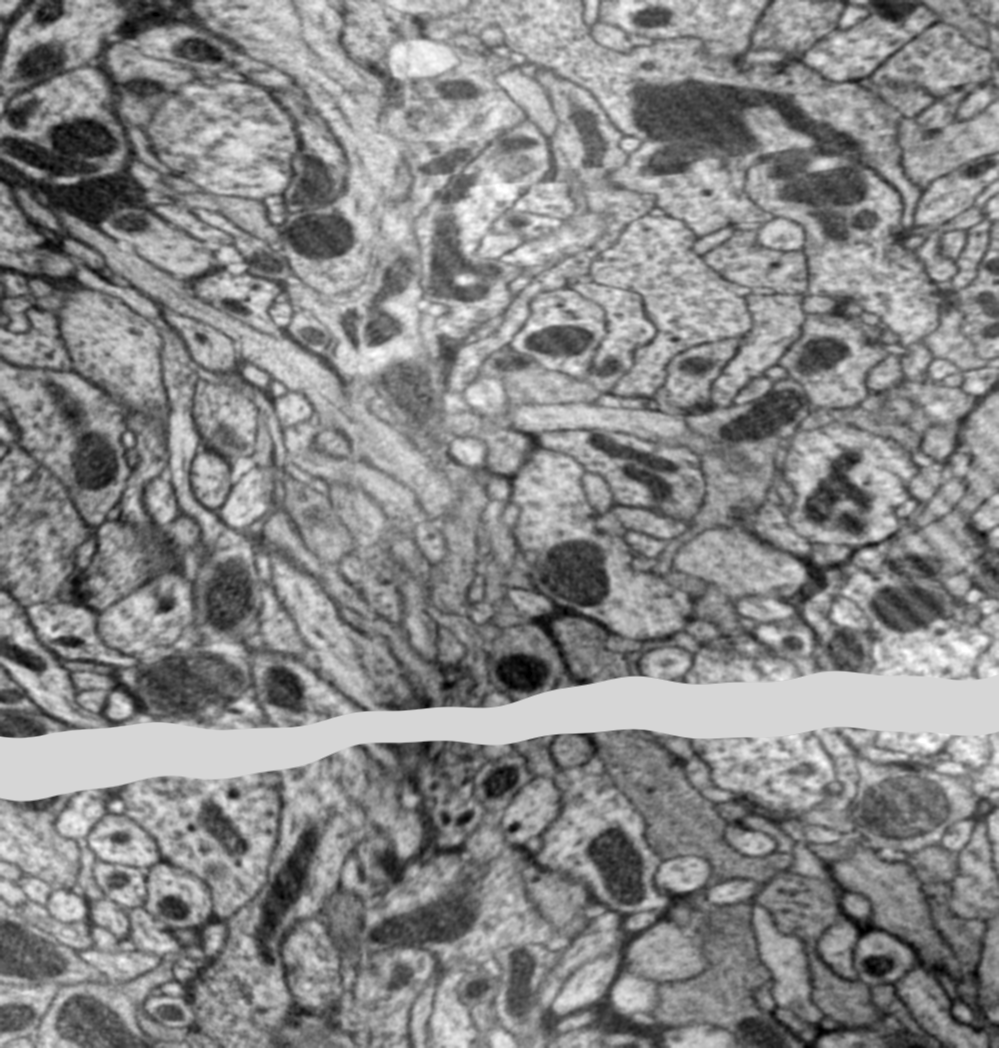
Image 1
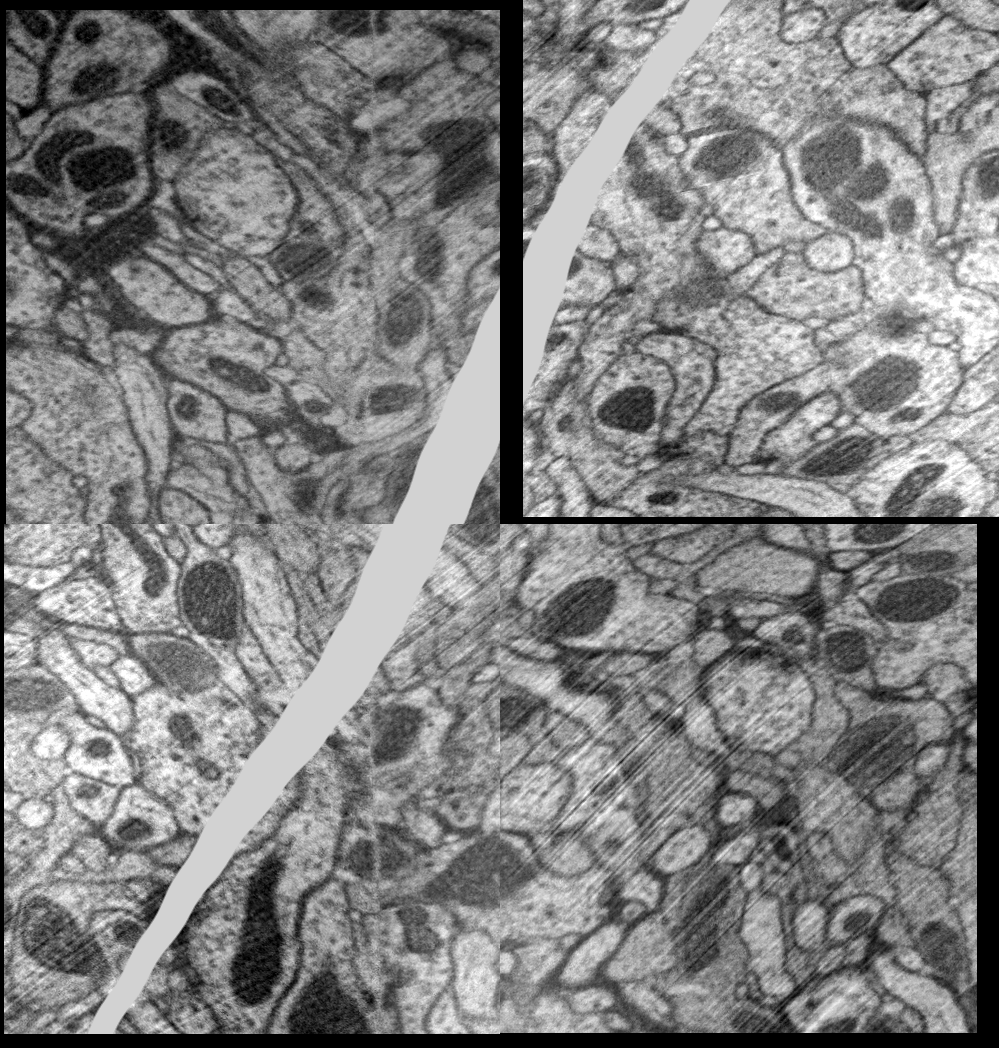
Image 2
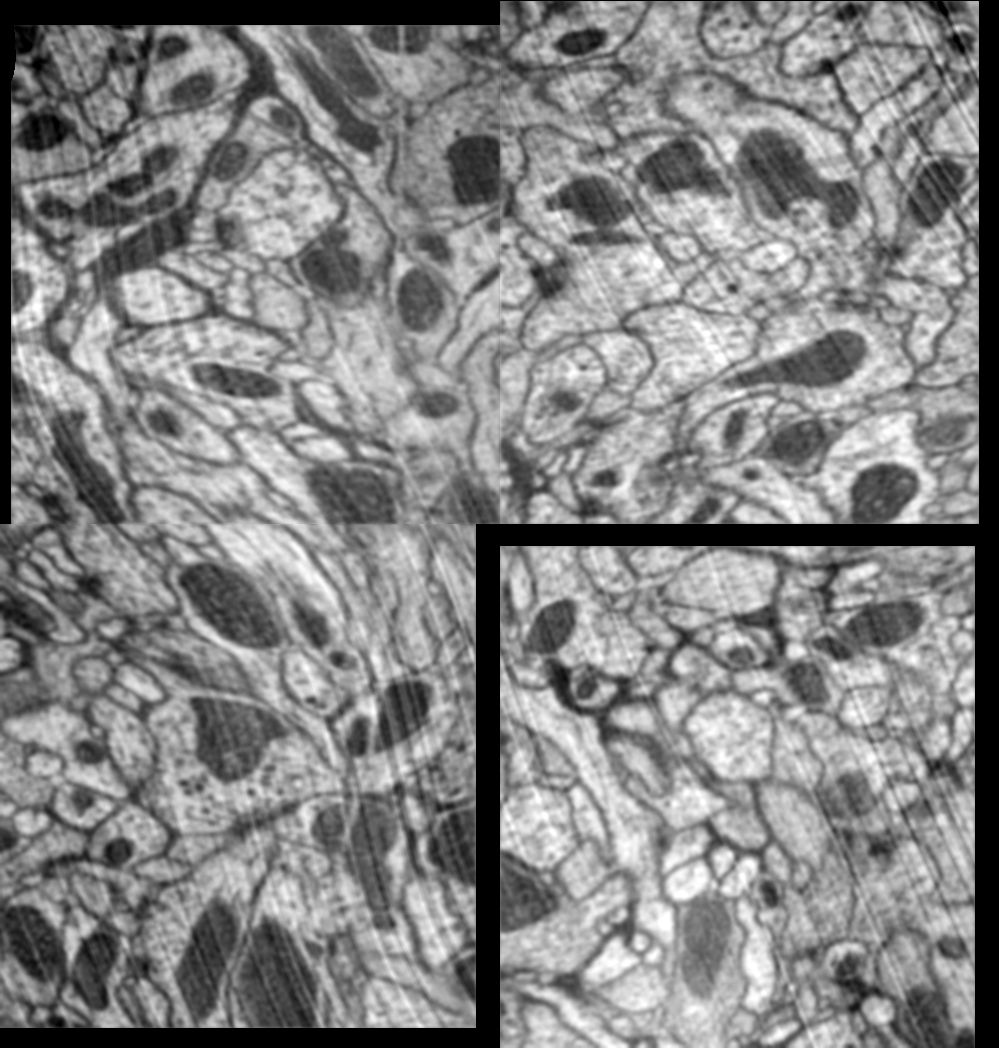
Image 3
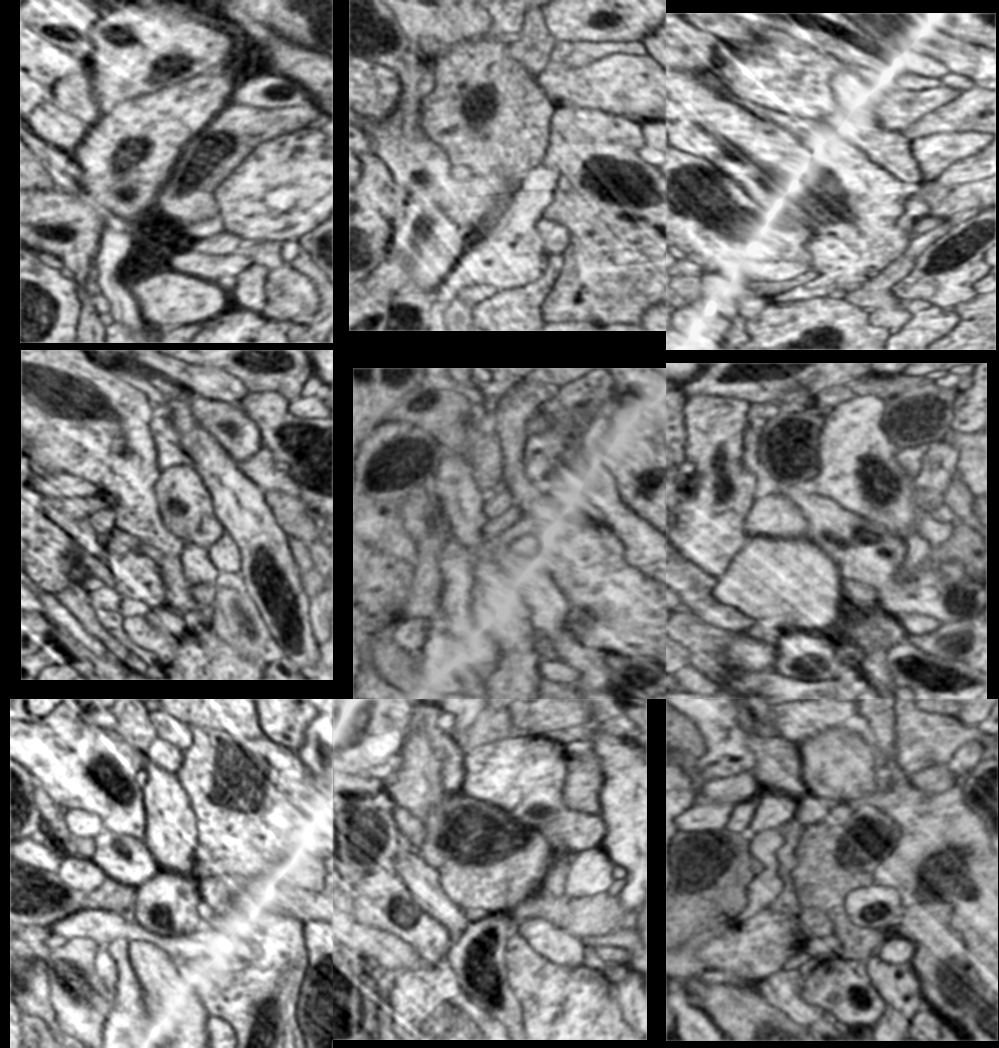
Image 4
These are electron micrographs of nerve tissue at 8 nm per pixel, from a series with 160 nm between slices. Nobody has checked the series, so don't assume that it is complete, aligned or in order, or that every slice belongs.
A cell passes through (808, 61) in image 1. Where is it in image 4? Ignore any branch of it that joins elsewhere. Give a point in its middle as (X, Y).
(899, 113)

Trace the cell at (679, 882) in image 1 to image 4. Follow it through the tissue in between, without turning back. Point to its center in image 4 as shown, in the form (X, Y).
(712, 817)

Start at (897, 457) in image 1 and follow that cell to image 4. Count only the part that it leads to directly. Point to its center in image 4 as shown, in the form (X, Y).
(861, 467)

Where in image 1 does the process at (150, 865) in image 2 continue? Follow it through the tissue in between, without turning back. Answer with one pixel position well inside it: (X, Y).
(121, 966)

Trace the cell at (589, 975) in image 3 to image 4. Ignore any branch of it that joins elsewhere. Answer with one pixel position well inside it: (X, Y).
(591, 874)

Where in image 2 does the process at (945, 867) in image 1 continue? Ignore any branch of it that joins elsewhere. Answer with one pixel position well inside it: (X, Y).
(901, 790)

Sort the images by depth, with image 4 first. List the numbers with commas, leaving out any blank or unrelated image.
4, 3, 2, 1

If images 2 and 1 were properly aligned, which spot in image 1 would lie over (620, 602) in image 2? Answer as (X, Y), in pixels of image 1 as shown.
(610, 567)

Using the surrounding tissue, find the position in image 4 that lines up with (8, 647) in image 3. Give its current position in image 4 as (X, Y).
(66, 670)

